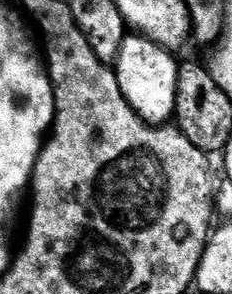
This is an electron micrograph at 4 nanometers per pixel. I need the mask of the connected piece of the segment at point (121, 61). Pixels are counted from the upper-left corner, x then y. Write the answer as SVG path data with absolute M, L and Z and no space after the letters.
M136 33L124 34L121 49L115 57L113 70L121 87L125 101L135 113L152 125L167 125L175 114L178 95L178 73L180 64L176 56L161 45Z

